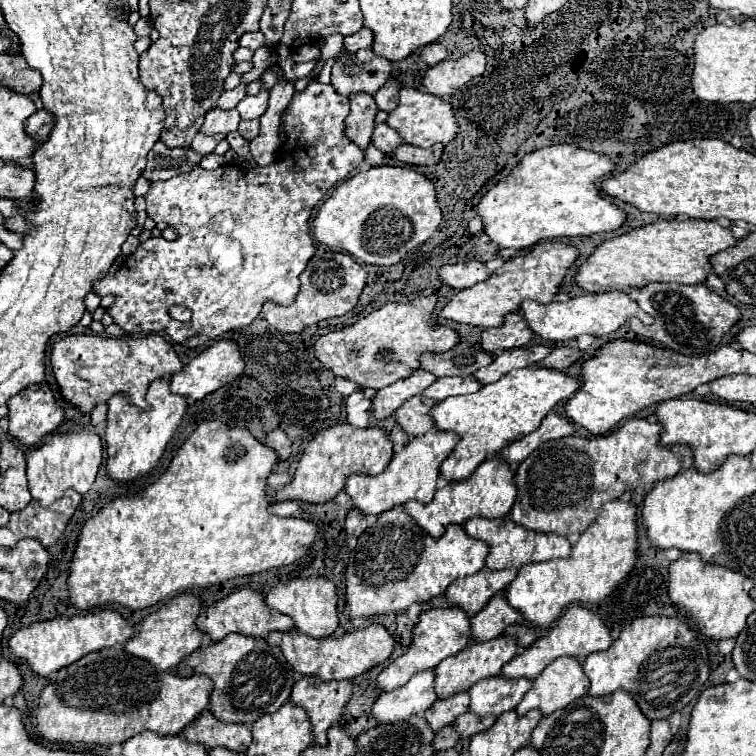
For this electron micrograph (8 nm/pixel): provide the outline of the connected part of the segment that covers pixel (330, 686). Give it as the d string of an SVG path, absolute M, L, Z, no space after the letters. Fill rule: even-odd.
M304 675L300 681L294 683L290 703L300 705L308 711L314 741L316 745L328 745L328 729L340 721L342 709L352 697L352 683L350 681L322 681L318 677Z

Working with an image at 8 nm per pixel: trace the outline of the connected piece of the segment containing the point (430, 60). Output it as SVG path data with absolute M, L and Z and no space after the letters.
M432 43L432 45L428 45L428 47L424 47L420 51L420 57L428 63L428 67L434 67L434 65L438 65L438 63L442 63L442 61L448 59L448 51L440 43Z

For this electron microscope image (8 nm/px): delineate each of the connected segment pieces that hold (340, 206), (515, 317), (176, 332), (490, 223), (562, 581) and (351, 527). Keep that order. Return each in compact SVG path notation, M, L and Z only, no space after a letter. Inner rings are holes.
M370 167L340 183L314 219L316 241L372 265L394 265L438 229L442 213L434 183L410 167Z
M510 313L504 319L504 325L498 329L486 329L482 333L482 349L488 353L498 353L504 349L526 347L532 339L532 329L528 327L526 319L518 313Z
M312 81L306 91L302 93L294 93L290 105L288 105L288 111L284 115L284 127L286 127L286 135L288 135L288 141L286 145L280 149L278 153L278 159L268 165L268 167L256 167L256 169L240 169L240 179L236 181L222 181L222 169L218 171L206 171L202 167L196 167L192 173L184 173L184 175L176 175L168 181L154 181L150 183L150 191L146 195L146 203L148 203L148 215L154 219L154 221L166 221L168 225L172 225L174 231L178 231L178 239L176 241L166 241L164 237L150 237L148 241L140 243L136 253L132 253L124 265L114 273L114 275L102 275L98 279L94 279L94 287L92 291L100 297L104 295L114 295L114 303L108 307L108 313L112 315L114 323L126 331L126 333L158 333L158 335L166 335L170 337L172 341L184 345L184 347L200 347L232 329L242 329L242 327L248 327L256 317L258 313L262 311L262 305L266 301L272 301L272 303L278 303L278 305L292 305L294 299L296 299L296 293L300 291L300 273L306 269L306 263L310 261L310 257L314 255L316 247L314 247L314 237L310 233L310 217L312 217L312 211L316 209L316 205L328 195L328 191L332 187L336 187L340 181L344 181L348 175L352 175L364 161L364 153L344 135L344 119L350 111L350 105L348 105L348 99L344 99L344 95L336 93L330 85L324 85L324 83L318 83L318 81ZM170 305L186 305L190 311L192 311L192 319L188 323L180 323L180 321L174 321L170 315L168 315L168 307Z
M568 143L528 153L506 179L480 199L478 215L484 219L486 235L500 247L530 249L542 239L588 237L620 229L626 213L600 189L600 179L614 167L604 153Z
M610 501L600 509L594 525L572 545L568 559L552 559L544 563L524 565L510 583L508 601L526 621L538 627L550 627L572 603L598 603L606 599L616 585L634 569L638 561L638 509L632 501Z
M350 509L348 517L346 517L346 533L348 535L360 535L366 529L366 515L362 511Z

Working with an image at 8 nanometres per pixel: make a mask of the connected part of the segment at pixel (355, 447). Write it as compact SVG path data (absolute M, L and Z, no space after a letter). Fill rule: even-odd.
M334 425L330 429L320 431L310 441L306 453L300 459L294 479L276 493L276 501L288 501L288 499L306 503L332 501L344 489L344 483L352 473L380 475L388 467L392 457L394 457L394 445L384 429L378 427L358 429L352 425Z

